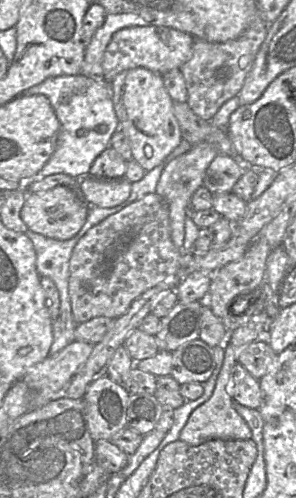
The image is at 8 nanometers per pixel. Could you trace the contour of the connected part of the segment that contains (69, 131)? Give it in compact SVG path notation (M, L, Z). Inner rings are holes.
M84 75L56 76L50 77L27 89L23 95L42 94L48 98L51 106L60 123L60 129L56 142L56 148L43 168L33 176L23 178L18 181L18 189L28 194L28 187L33 182L57 173L68 174L70 176L87 176L94 160L110 146L112 135L119 129L118 118L115 114L112 102L112 88L110 82L103 78L90 78Z

